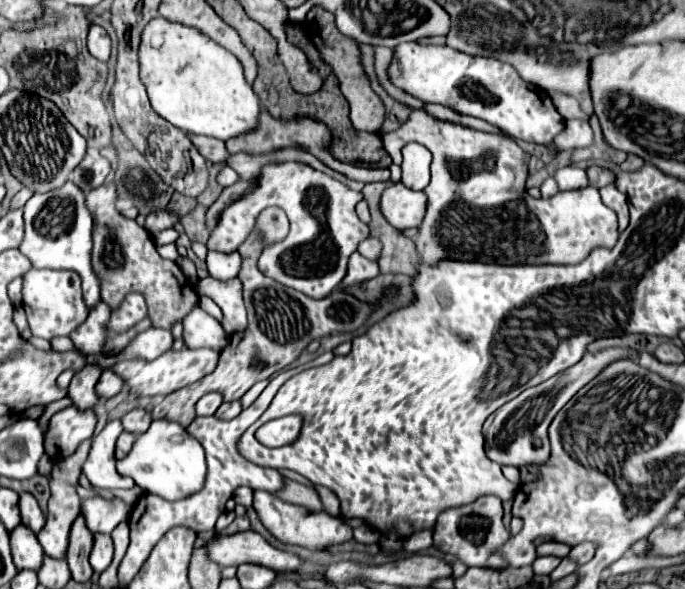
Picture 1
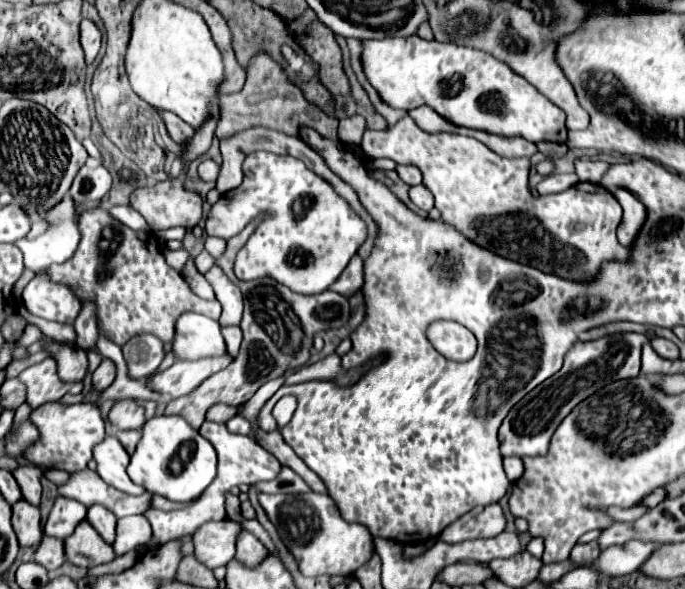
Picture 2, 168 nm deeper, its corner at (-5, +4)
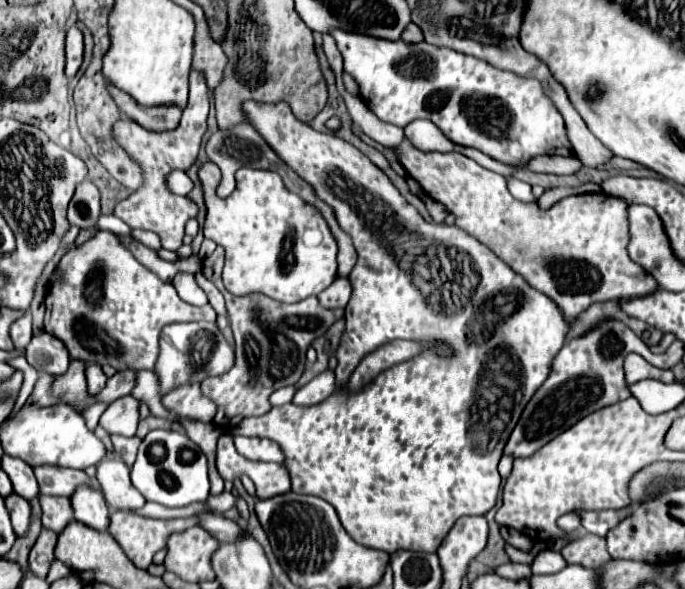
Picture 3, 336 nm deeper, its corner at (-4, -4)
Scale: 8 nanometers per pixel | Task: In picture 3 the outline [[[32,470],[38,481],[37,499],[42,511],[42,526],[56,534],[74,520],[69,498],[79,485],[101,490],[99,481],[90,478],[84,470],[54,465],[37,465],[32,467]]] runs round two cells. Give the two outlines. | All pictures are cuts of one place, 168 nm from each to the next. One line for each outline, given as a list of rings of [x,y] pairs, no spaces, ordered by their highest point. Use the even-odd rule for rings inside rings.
[[[37,465],[32,467],[32,470],[38,481],[39,494],[70,498],[70,494],[74,493],[79,485],[101,490],[99,481],[96,478],[90,478],[84,470],[54,465]]]
[[[38,494],[37,499],[42,511],[41,522],[43,528],[50,529],[57,534],[62,532],[65,525],[74,520],[68,497]]]

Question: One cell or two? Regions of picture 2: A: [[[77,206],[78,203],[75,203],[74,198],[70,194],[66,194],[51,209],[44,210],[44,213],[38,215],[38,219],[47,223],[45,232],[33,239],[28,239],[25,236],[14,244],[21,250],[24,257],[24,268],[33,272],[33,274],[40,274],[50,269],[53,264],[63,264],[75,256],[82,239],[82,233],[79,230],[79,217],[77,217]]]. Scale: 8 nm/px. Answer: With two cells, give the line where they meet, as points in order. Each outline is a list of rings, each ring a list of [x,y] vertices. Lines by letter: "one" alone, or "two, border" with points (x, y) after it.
A: one

